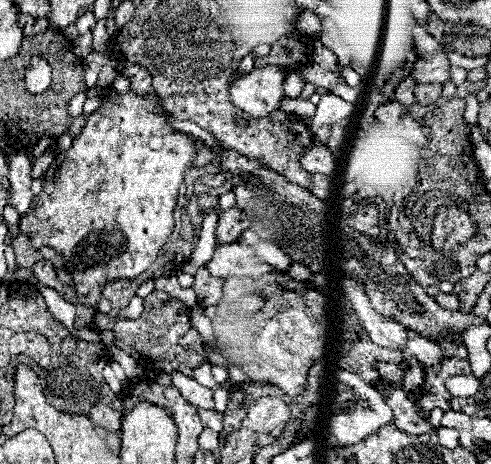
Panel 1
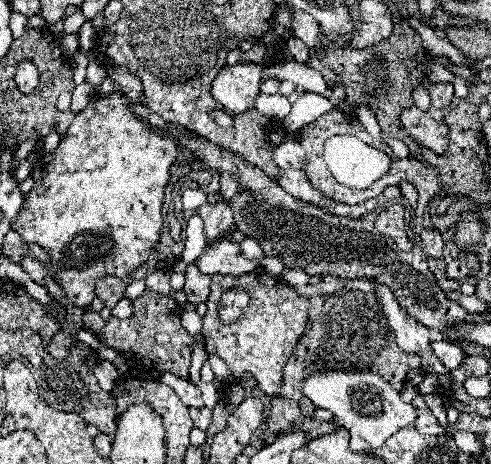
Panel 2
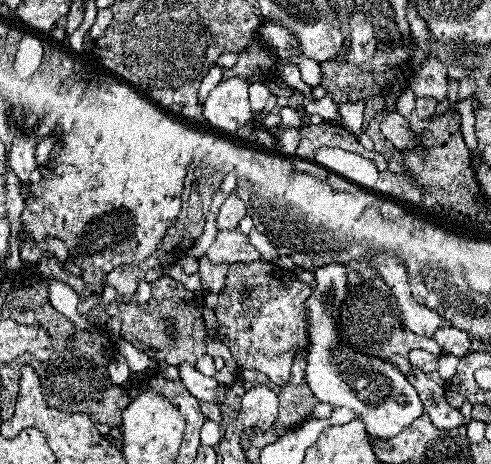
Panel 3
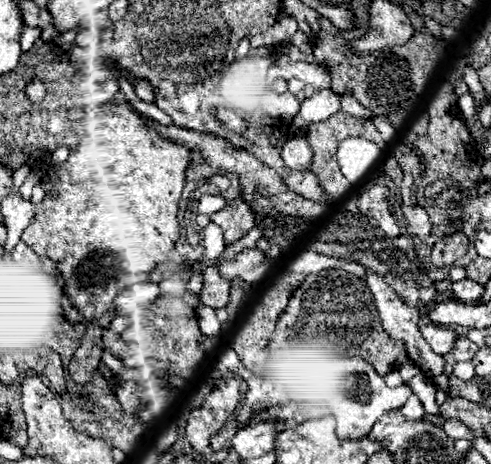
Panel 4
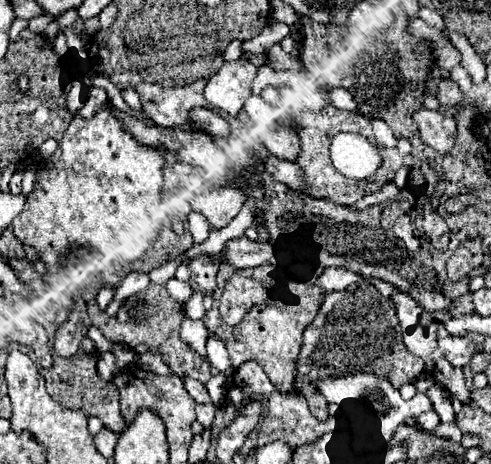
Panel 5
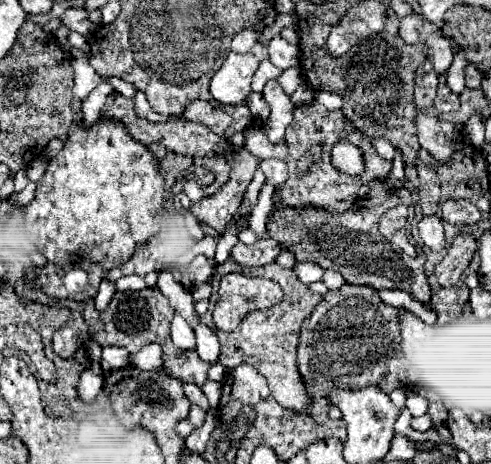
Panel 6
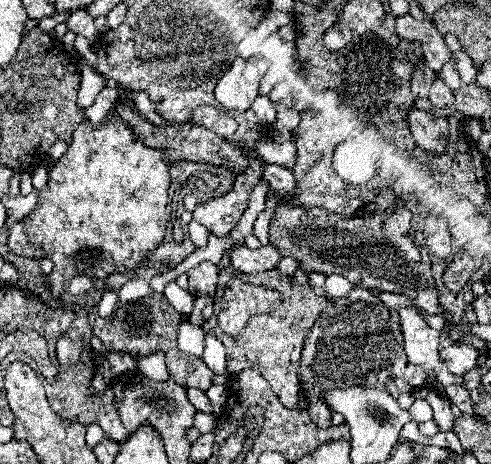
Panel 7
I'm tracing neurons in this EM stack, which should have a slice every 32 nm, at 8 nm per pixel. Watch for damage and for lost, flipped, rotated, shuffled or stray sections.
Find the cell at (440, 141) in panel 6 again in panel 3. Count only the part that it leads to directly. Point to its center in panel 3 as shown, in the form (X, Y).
(396, 129)

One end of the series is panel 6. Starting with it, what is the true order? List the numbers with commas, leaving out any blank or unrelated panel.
6, 7, 5, 4, 2, 1, 3

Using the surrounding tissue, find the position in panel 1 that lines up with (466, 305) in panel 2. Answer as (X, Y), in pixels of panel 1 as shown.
(447, 304)

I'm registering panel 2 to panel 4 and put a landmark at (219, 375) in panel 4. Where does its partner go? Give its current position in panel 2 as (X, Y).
(242, 398)

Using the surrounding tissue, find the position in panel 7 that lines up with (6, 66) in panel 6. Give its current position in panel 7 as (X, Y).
(11, 71)

